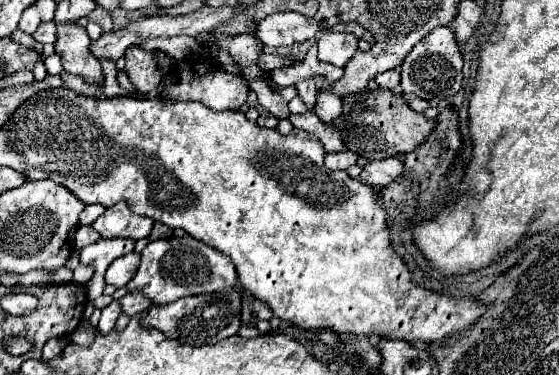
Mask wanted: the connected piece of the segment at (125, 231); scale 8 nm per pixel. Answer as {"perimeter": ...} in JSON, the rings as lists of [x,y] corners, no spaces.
{"perimeter":[[[121,201],[113,207],[107,207],[105,213],[99,215],[91,227],[105,239],[129,237],[139,241],[143,237],[149,237],[153,229],[153,219],[135,215],[133,211],[129,211],[129,205]]]}

